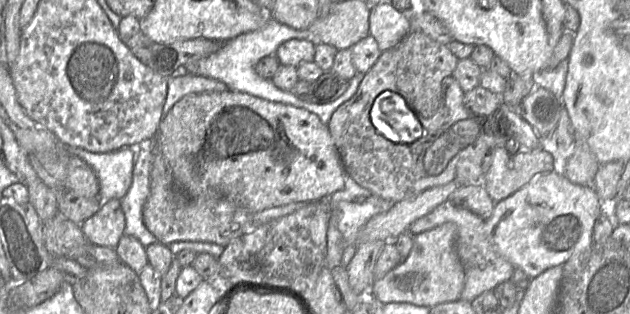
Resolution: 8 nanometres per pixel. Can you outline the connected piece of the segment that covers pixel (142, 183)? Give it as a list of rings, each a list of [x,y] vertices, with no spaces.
[[[149,139],[139,145],[140,151],[134,162],[131,186],[121,199],[121,206],[125,217],[124,234],[137,238],[146,248],[158,242],[143,222],[143,206],[150,192],[150,171],[154,156],[154,144]]]

